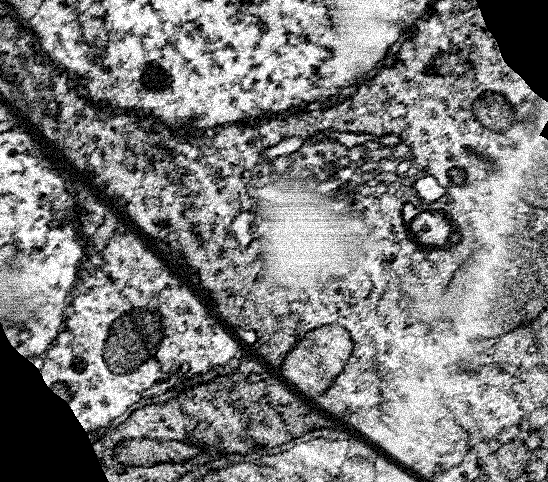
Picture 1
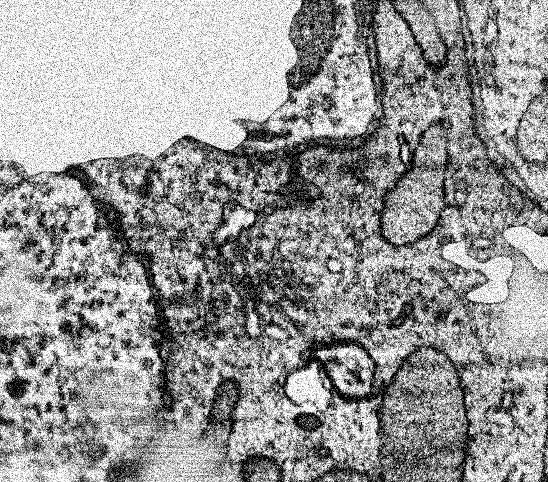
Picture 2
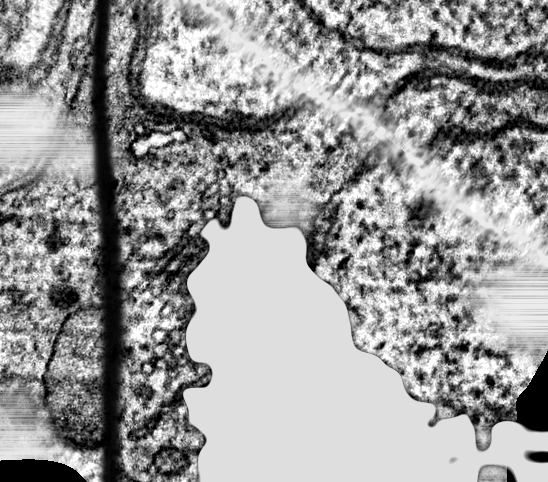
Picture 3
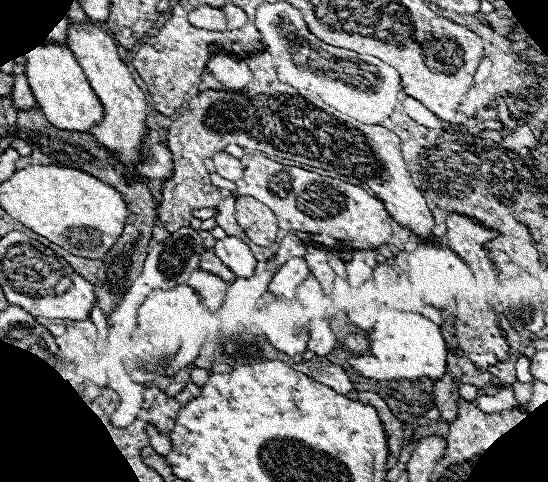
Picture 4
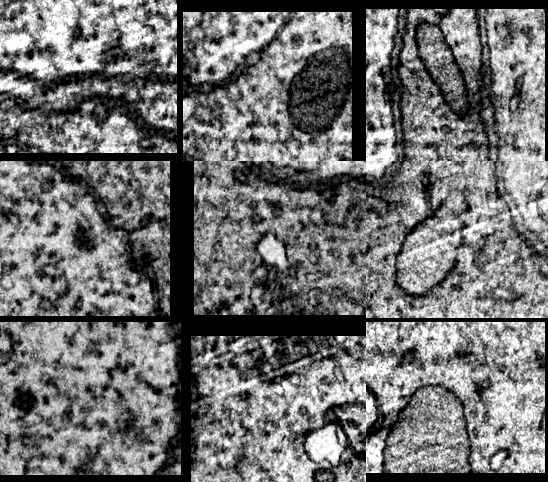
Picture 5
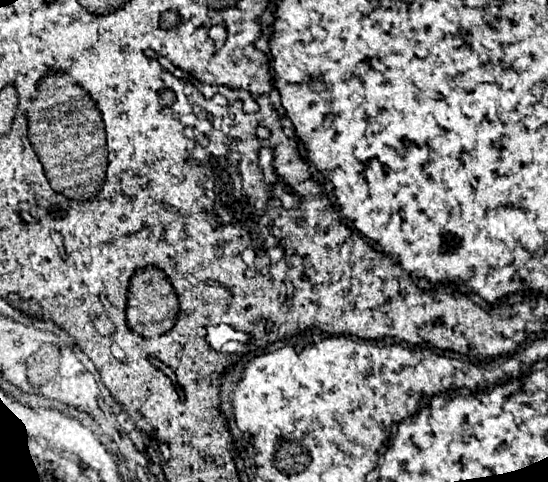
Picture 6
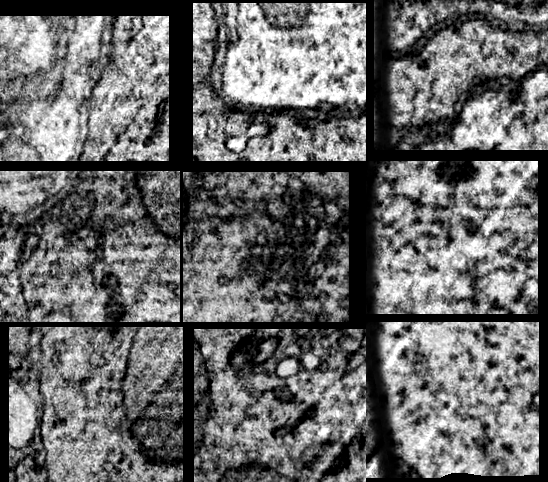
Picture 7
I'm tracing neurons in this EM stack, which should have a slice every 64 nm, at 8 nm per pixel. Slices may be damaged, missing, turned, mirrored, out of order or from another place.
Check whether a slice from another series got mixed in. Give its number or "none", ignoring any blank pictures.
4

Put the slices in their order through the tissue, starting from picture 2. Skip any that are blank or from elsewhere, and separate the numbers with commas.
2, 5, 1, 7, 3, 6

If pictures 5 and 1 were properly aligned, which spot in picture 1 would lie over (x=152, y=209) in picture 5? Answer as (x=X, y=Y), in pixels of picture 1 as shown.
(x=160, y=153)

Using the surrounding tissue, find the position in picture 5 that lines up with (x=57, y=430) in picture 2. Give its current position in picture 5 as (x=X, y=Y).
(x=61, y=449)

